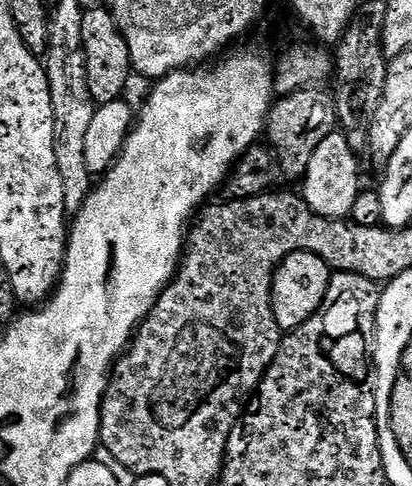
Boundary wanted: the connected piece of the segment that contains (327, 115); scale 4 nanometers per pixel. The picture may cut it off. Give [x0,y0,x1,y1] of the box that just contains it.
[267,87,337,178]

